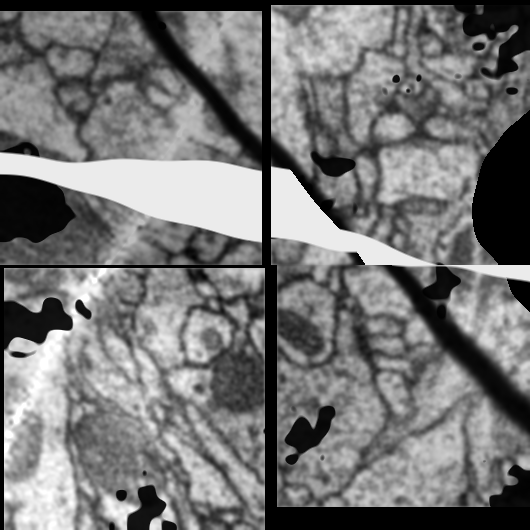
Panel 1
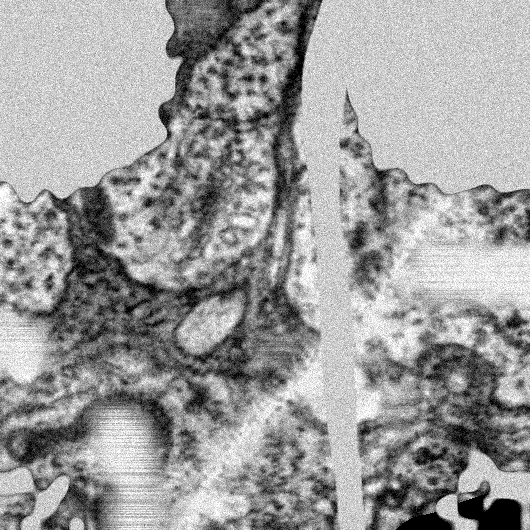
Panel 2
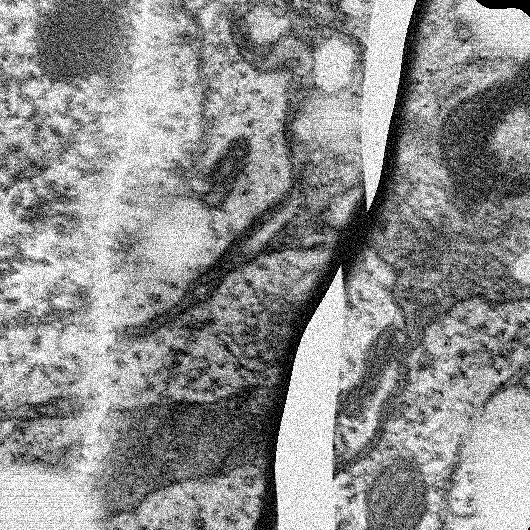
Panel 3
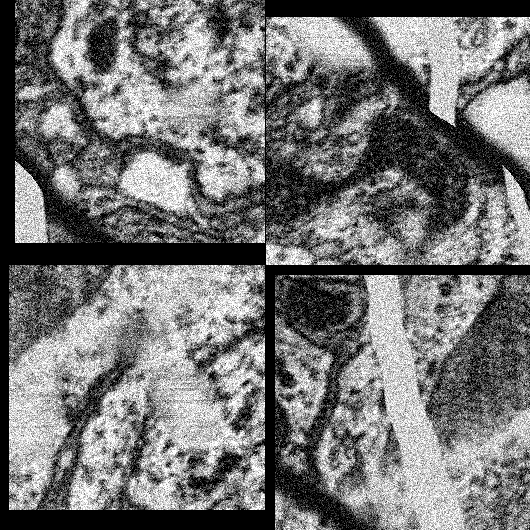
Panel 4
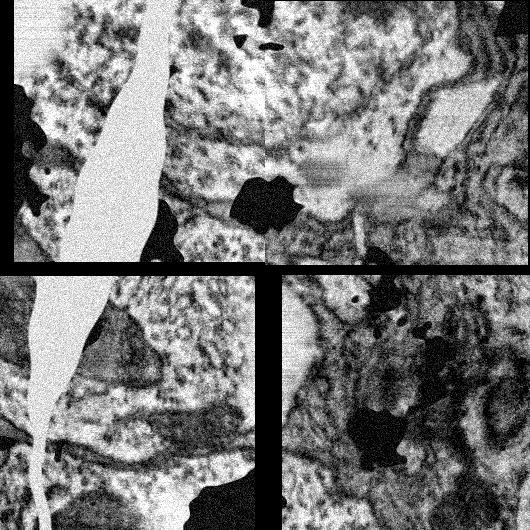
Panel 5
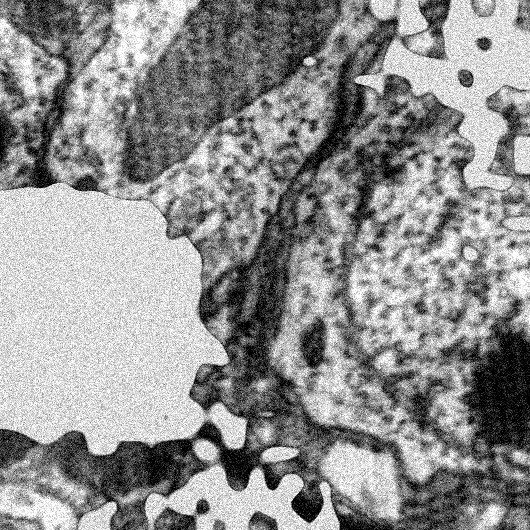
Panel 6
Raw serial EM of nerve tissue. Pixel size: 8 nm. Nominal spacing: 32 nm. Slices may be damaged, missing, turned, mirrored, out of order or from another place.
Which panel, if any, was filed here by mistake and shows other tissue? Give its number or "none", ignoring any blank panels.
1

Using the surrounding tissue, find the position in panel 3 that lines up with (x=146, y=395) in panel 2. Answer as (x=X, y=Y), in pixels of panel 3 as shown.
(x=444, y=163)

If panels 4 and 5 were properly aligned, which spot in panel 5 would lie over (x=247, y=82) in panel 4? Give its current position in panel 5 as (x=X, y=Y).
(x=359, y=34)

